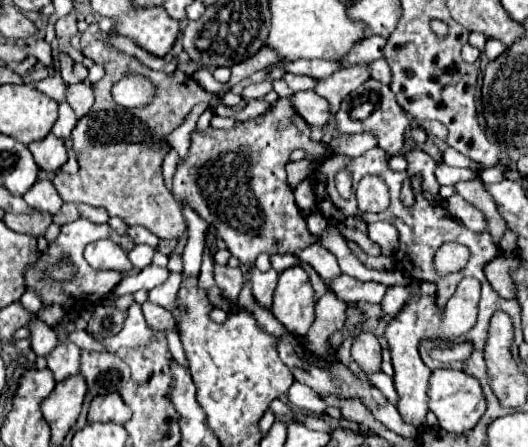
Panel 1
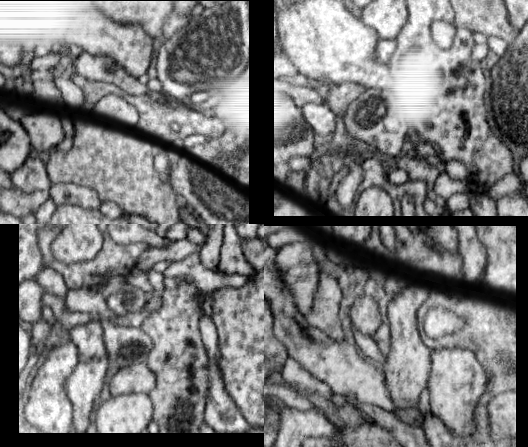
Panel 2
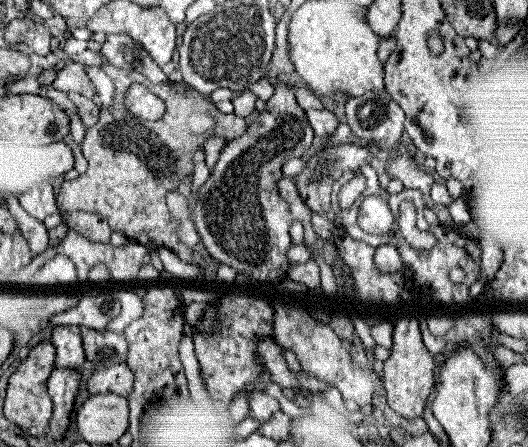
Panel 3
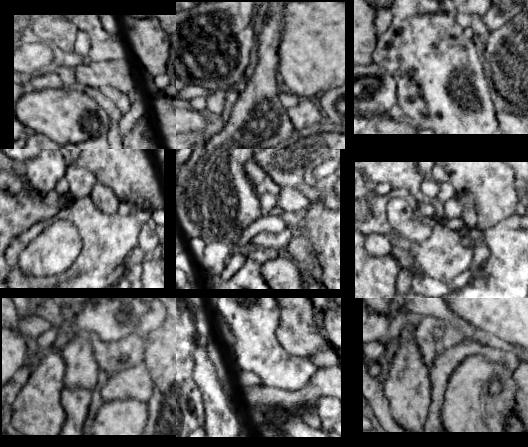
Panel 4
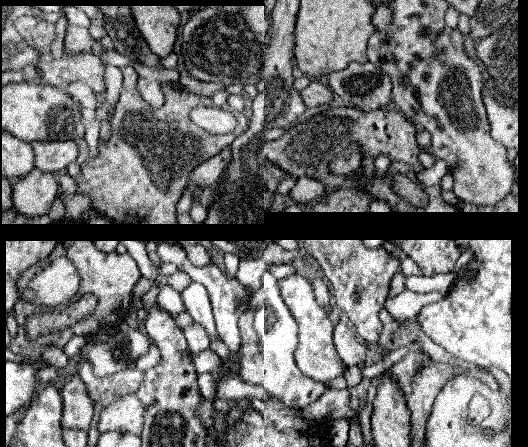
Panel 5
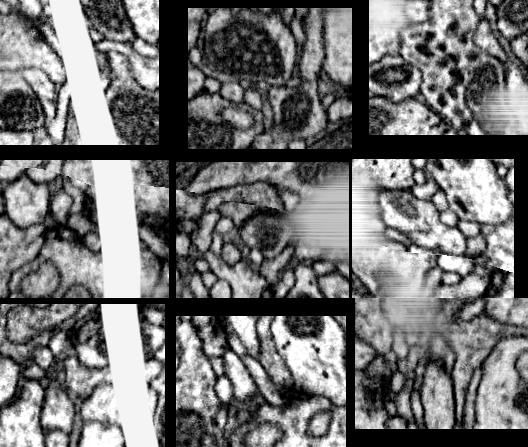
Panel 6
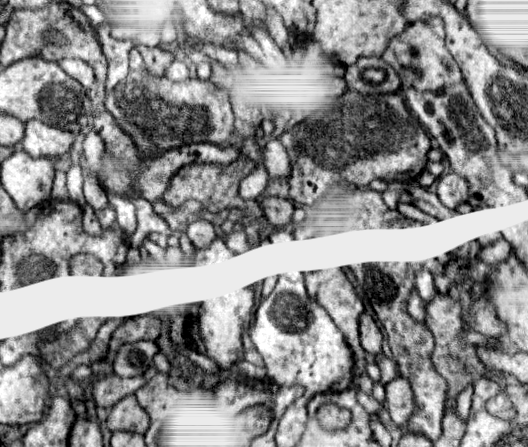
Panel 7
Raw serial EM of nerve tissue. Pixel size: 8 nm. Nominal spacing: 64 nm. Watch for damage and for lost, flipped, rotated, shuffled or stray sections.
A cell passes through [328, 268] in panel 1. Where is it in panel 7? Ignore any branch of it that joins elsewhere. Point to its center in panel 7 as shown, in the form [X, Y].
[278, 212]

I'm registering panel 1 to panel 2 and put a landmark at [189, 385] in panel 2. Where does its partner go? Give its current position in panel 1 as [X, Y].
[165, 416]

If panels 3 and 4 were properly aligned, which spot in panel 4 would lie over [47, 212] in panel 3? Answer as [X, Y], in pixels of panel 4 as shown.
[57, 181]

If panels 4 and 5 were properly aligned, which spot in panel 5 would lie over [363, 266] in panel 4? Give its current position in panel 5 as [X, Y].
[357, 264]

